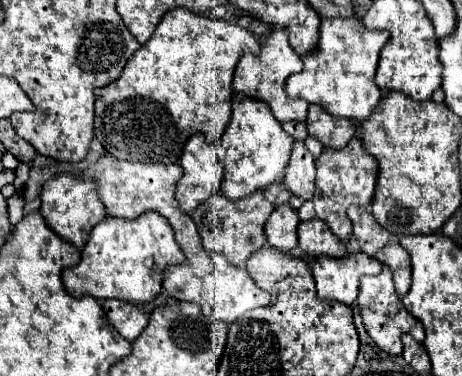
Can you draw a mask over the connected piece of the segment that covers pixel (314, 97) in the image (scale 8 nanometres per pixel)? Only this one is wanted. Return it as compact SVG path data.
M354 16L322 20L316 50L308 56L302 56L304 70L300 74L292 74L286 80L288 96L302 98L308 104L318 104L328 114L344 116L356 124L366 122L382 100L382 92L374 82L374 74L378 68L380 50L388 38L388 32L366 30L362 20Z

